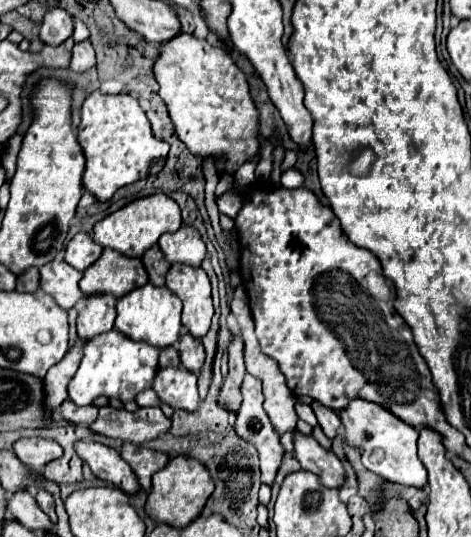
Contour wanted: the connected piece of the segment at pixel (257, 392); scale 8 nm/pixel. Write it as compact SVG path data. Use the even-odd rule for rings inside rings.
M246 373L246 375L244 375L244 381L242 381L242 397L244 397L244 401L242 401L242 407L240 407L238 413L236 413L236 429L234 429L234 431L236 431L242 439L250 441L250 443L258 449L258 453L260 453L260 471L262 471L262 477L260 477L260 479L262 479L264 485L272 487L272 485L274 485L274 477L276 477L276 473L278 473L278 469L280 469L280 463L282 463L284 447L282 447L282 443L280 443L280 435L274 431L274 427L272 427L272 423L270 423L266 411L262 409L262 403L264 403L262 381L260 381L258 377Z

